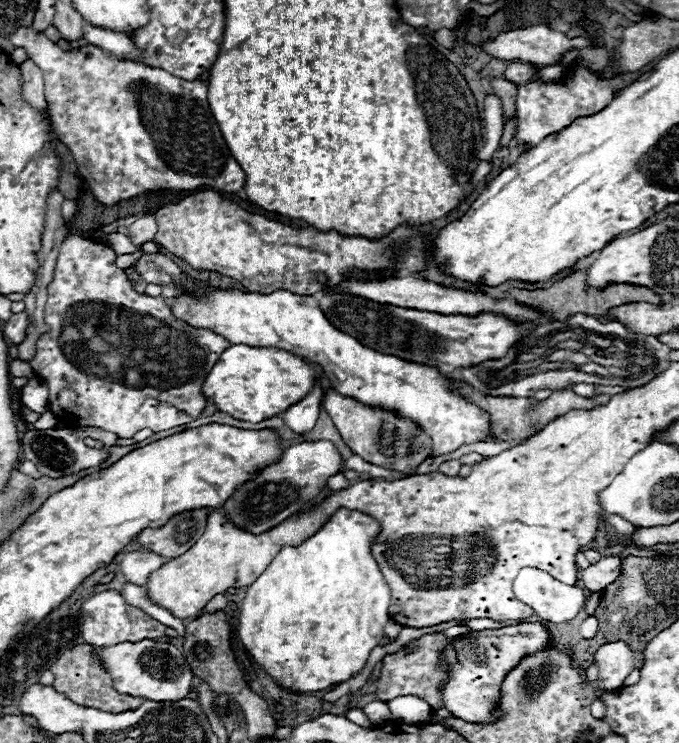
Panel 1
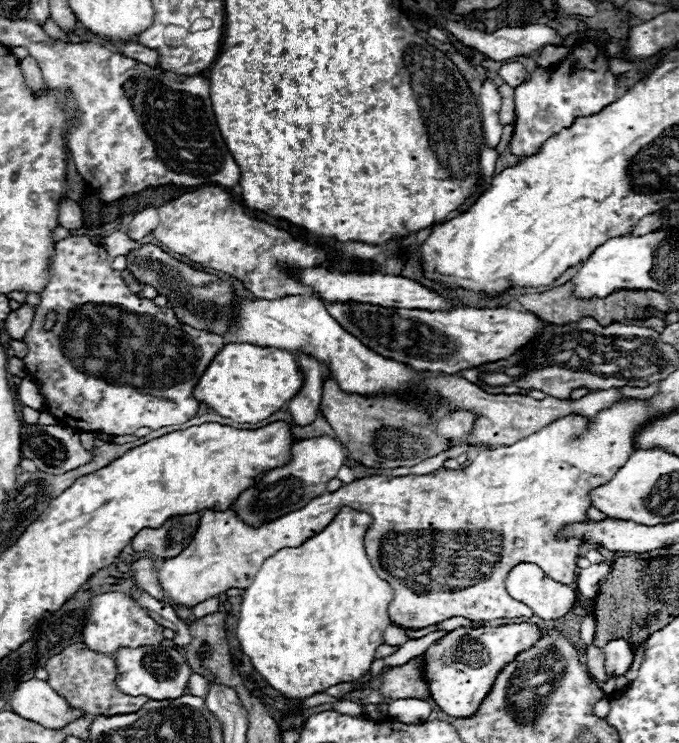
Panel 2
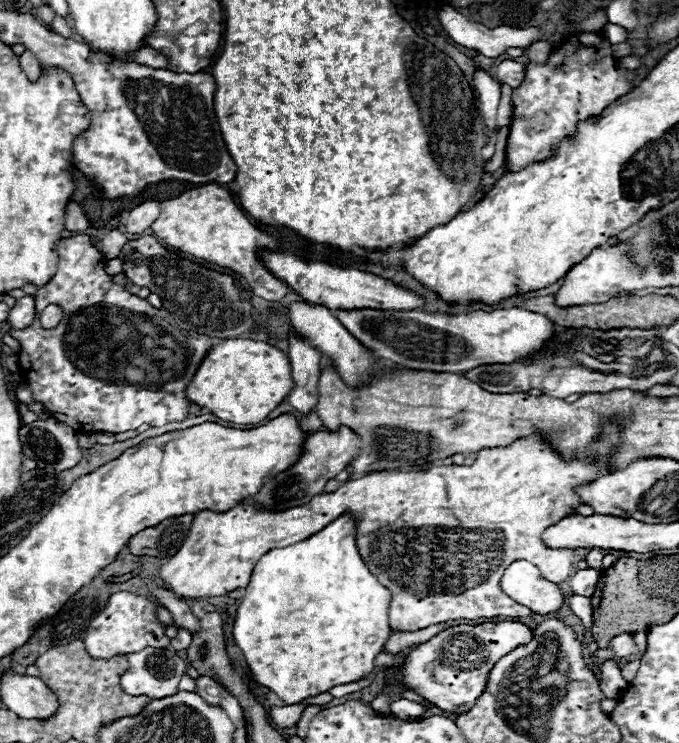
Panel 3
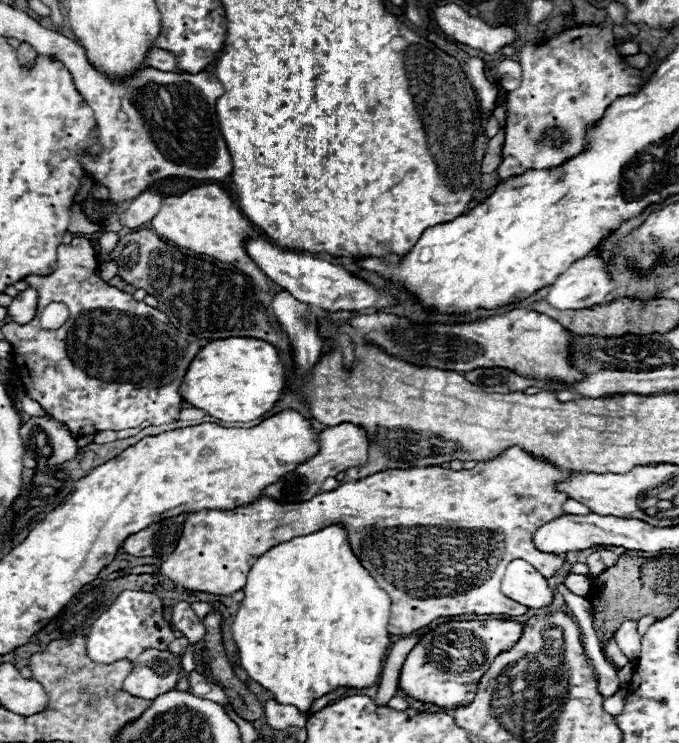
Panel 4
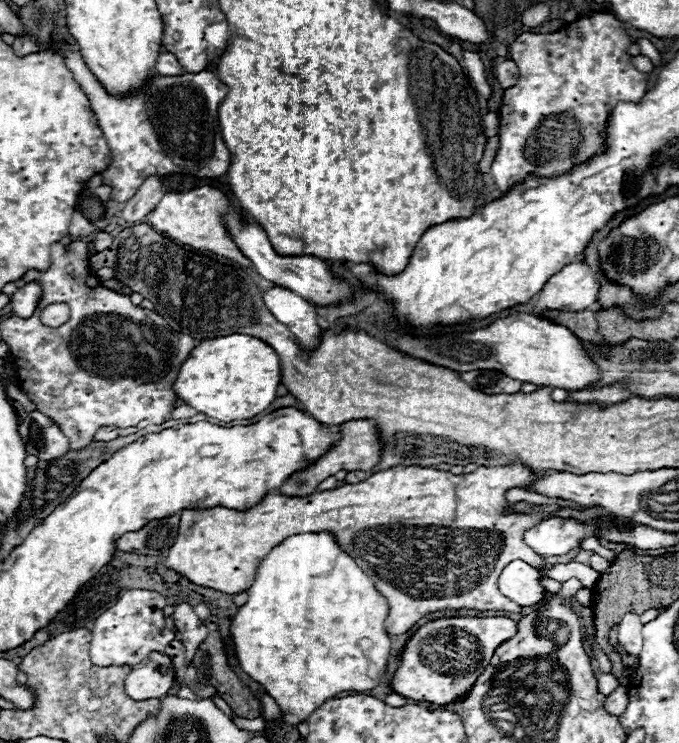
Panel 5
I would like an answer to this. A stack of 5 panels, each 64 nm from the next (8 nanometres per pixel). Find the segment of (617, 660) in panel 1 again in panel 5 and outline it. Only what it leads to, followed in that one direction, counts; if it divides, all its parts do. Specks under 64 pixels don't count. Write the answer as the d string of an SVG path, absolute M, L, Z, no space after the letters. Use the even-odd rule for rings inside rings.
M630 612L624 616L624 620L620 622L618 626L618 642L622 644L622 648L628 652L628 654L634 654L638 656L640 650L642 650L642 624L640 624L640 616Z

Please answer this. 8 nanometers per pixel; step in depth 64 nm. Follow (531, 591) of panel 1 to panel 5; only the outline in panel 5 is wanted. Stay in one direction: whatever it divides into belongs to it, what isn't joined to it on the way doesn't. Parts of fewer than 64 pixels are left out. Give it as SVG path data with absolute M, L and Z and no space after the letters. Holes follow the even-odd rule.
M512 560L498 578L498 590L520 606L534 606L546 596L546 588L540 584L540 576L540 570L534 566L522 560Z

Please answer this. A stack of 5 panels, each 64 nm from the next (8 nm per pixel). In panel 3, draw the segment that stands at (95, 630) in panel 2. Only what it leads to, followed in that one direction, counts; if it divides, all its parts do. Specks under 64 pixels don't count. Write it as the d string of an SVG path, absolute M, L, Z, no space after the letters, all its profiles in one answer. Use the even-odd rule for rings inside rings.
M130 592L112 594L106 600L106 604L102 606L102 610L92 618L92 622L86 630L84 644L86 644L86 650L90 652L90 656L108 660L118 654L138 652L146 646L166 648L170 644L170 638L164 634L166 626L160 624L154 616L154 604L156 604L156 600L152 596L136 596Z

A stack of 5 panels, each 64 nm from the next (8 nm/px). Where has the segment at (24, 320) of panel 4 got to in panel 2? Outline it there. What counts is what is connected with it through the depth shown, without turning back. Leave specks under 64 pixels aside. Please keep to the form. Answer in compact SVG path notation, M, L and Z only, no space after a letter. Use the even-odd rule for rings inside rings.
M22 304L18 310L10 312L10 316L6 318L8 336L14 338L14 340L22 340L22 336L32 326L32 318L34 318L34 312L32 312L32 308L28 304Z

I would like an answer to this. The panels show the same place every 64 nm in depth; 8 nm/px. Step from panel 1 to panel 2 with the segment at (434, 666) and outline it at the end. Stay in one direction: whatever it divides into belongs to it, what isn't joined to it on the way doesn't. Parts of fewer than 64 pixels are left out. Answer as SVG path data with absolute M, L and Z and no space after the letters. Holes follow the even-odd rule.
M416 656L402 666L388 666L382 672L382 684L378 692L384 700L430 698L428 682L422 670L422 656Z

